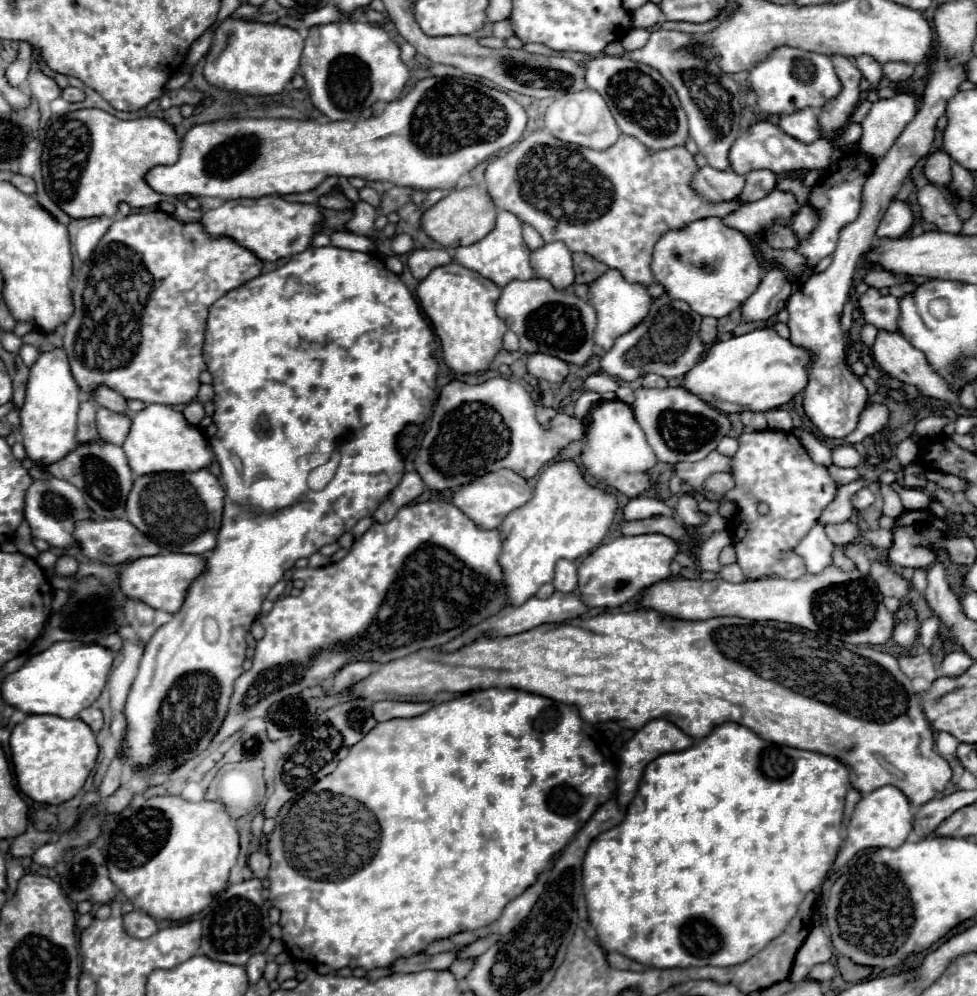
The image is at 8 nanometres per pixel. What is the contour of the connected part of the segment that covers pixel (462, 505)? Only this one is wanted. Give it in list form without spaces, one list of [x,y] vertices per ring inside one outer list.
[[[498,470],[492,474],[486,474],[484,478],[478,478],[476,482],[462,486],[456,494],[454,494],[454,506],[458,506],[460,510],[464,510],[464,514],[468,514],[468,518],[474,520],[474,524],[482,530],[494,530],[502,524],[502,520],[516,508],[524,506],[528,500],[532,498],[532,488],[528,486],[528,482],[512,472],[512,470]]]

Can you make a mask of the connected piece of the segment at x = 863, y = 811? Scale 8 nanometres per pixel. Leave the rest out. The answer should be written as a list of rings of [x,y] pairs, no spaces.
[[[882,786],[880,790],[874,790],[866,794],[856,810],[854,816],[846,828],[846,842],[844,848],[840,850],[834,870],[840,870],[856,852],[866,850],[866,848],[898,848],[906,842],[908,834],[912,832],[912,822],[914,822],[914,810],[908,802],[908,798],[894,786]]]

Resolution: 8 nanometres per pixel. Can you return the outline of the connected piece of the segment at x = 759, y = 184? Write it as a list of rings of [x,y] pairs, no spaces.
[[[752,170],[746,174],[746,186],[738,196],[742,202],[754,202],[764,198],[776,186],[776,174],[772,170]]]

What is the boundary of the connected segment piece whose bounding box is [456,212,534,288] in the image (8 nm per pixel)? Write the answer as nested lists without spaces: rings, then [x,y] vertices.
[[[498,212],[496,228],[486,238],[470,246],[456,248],[456,262],[492,280],[500,288],[504,288],[512,280],[530,280],[534,276],[530,268],[530,250],[522,236],[522,222],[514,214],[508,214],[508,212]]]

